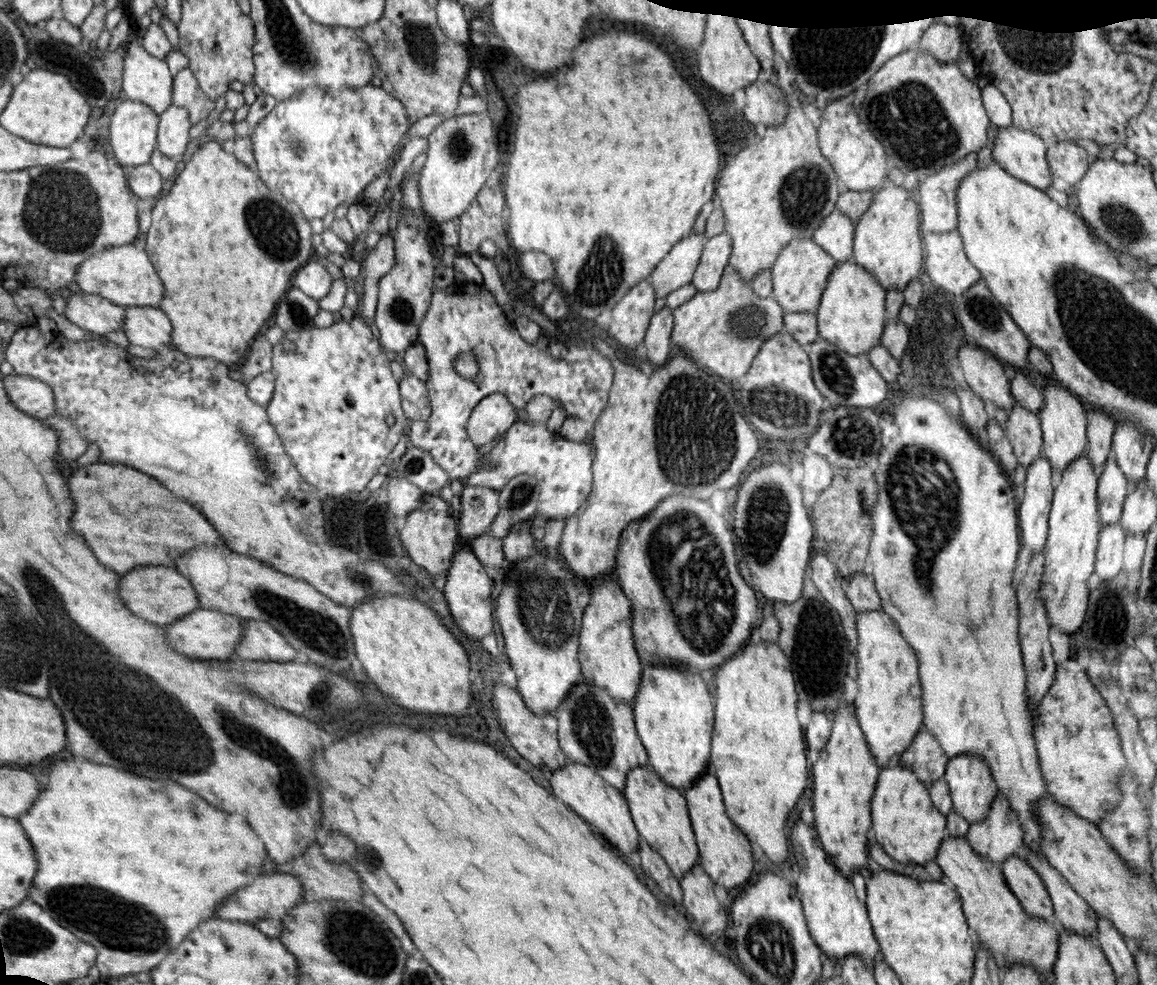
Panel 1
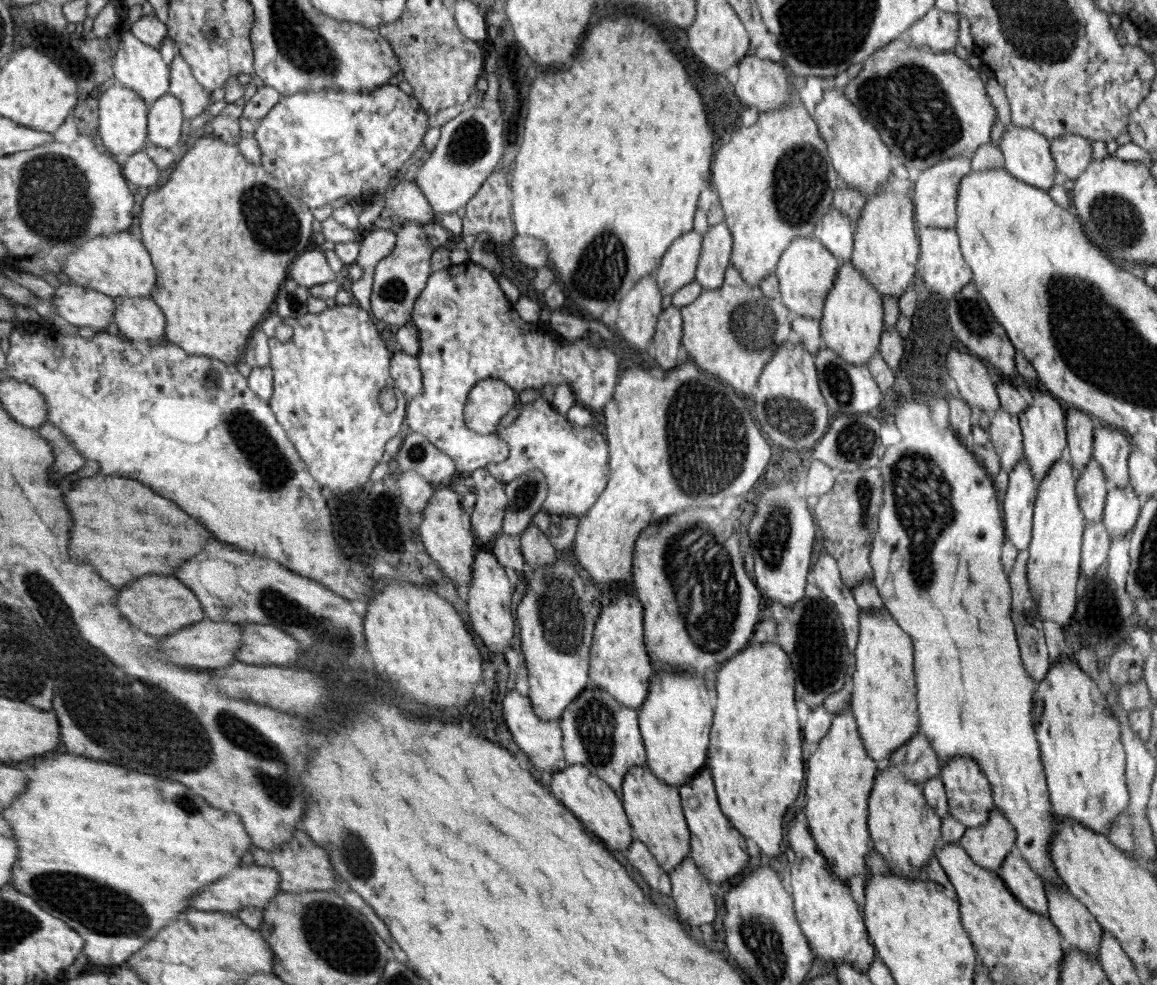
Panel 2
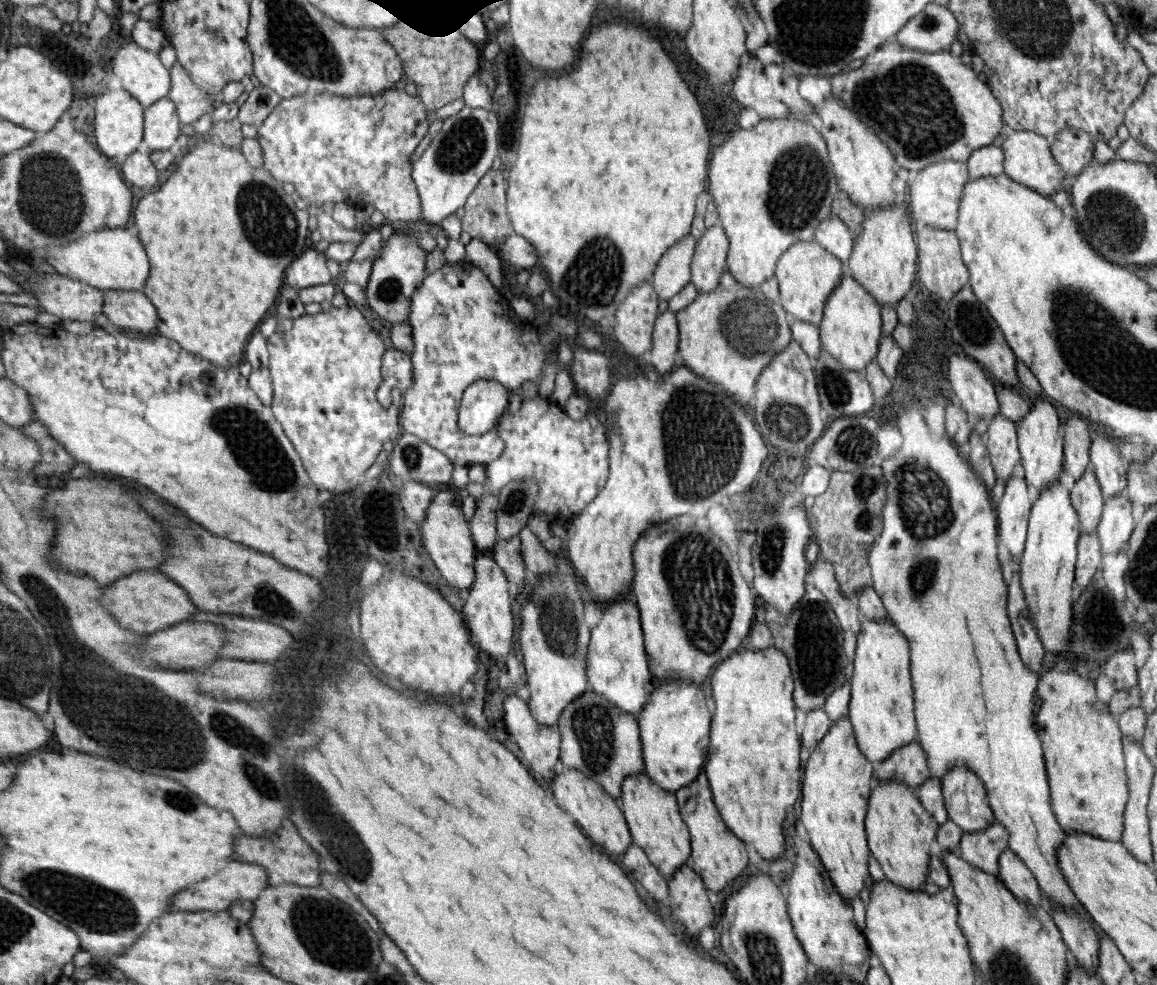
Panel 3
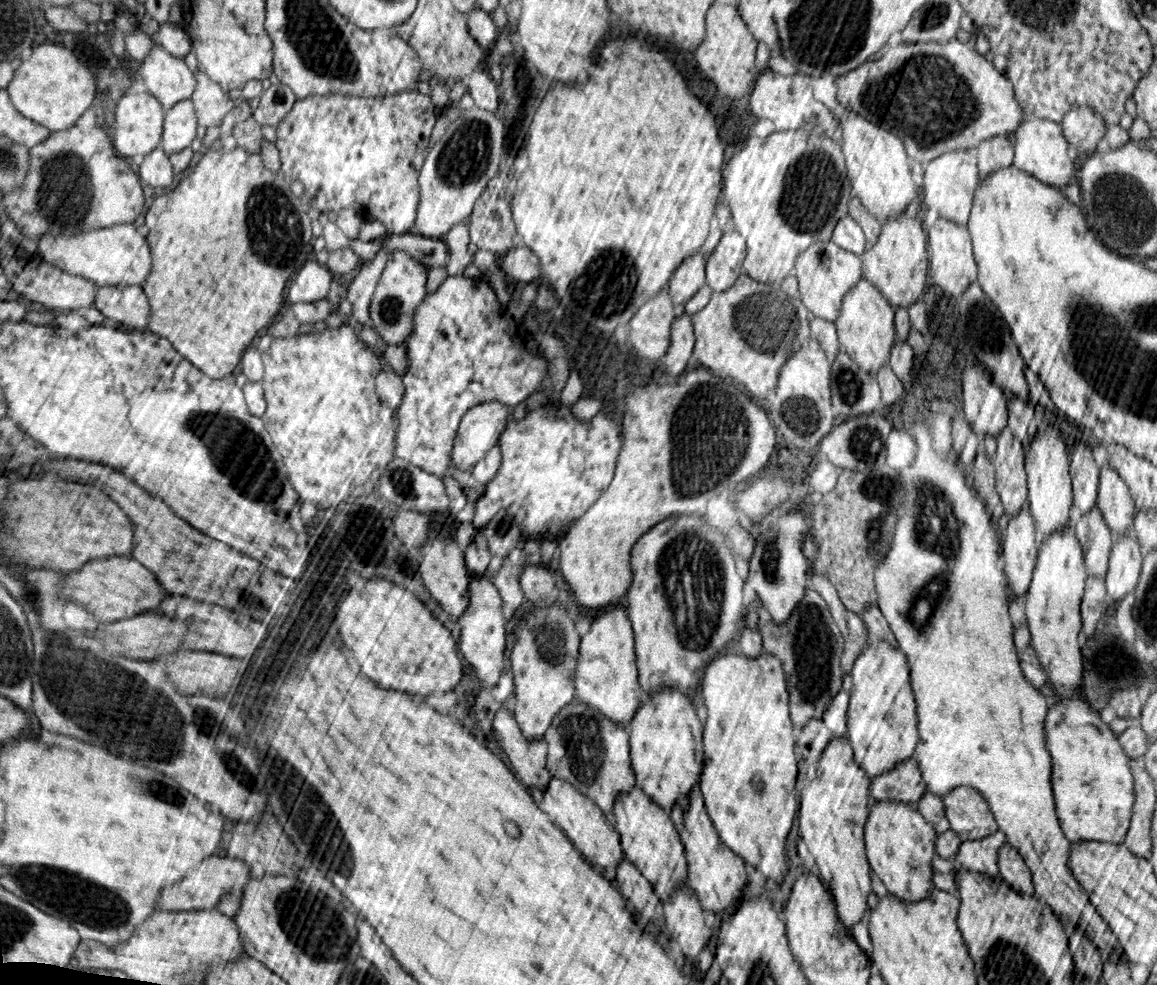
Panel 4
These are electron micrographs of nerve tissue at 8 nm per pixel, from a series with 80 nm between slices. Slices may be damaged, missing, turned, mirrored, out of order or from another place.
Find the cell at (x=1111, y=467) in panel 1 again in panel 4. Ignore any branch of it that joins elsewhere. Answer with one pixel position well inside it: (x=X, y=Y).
(x=1093, y=535)

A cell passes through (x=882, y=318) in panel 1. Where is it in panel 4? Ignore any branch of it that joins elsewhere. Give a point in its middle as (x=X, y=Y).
(x=866, y=327)

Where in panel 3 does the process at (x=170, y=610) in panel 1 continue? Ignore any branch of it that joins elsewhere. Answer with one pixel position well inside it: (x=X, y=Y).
(x=148, y=603)

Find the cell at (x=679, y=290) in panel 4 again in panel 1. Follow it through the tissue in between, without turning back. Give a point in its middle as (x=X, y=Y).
(x=676, y=269)

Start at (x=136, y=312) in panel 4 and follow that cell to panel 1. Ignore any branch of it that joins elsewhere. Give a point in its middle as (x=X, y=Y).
(x=145, y=327)

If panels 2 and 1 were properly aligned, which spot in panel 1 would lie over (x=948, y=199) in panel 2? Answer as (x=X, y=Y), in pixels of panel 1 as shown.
(x=950, y=205)

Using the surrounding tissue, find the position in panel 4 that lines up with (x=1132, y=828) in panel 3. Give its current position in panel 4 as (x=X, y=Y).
(x=1136, y=831)

